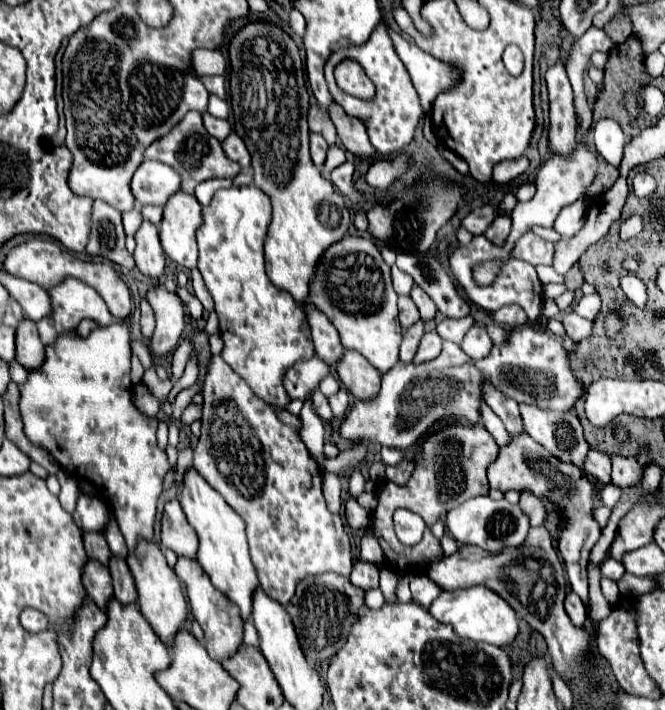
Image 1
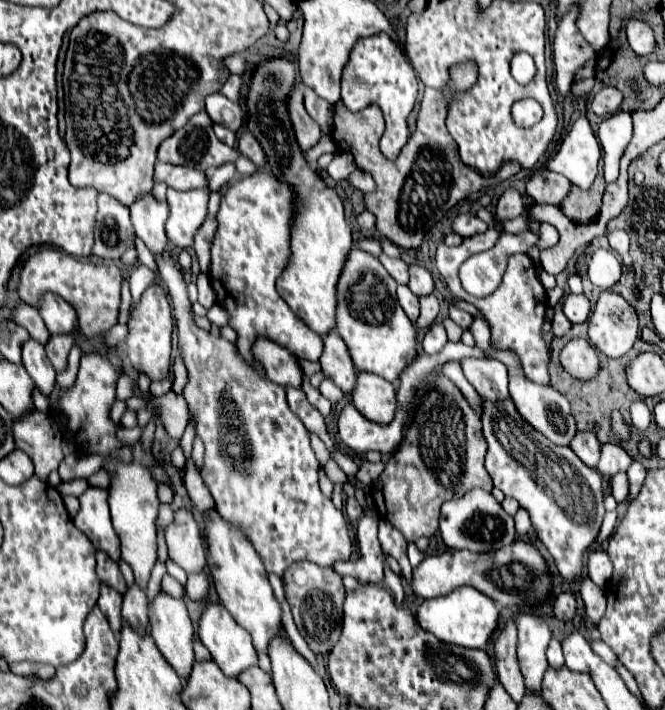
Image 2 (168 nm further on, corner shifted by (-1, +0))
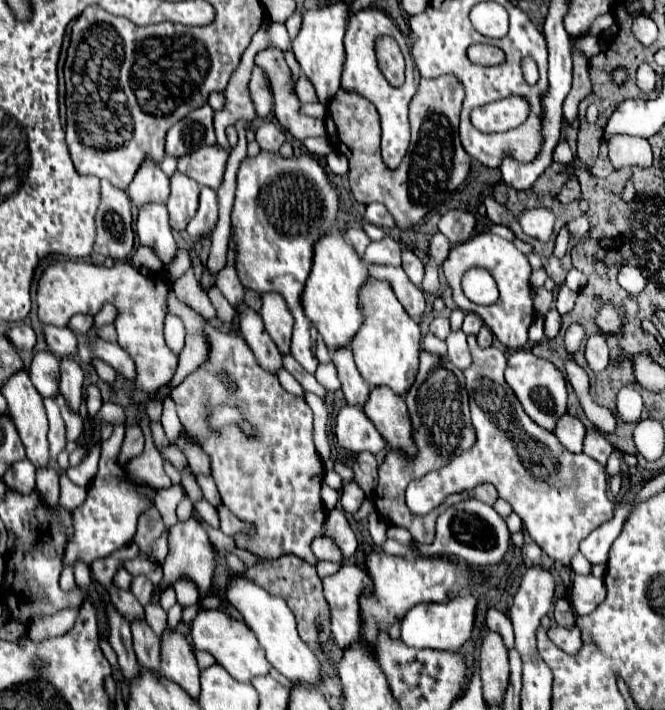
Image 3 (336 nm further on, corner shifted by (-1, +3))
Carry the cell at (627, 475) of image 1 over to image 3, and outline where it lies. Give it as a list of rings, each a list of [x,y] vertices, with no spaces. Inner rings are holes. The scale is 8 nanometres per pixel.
[[[588,430],[586,440],[584,440],[584,454],[588,454],[590,458],[606,466],[612,452],[614,452],[614,446],[598,430]]]

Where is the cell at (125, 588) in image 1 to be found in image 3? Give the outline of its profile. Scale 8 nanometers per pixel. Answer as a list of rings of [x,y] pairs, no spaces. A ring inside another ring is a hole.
[[[134,618],[130,622],[132,638],[134,638],[134,652],[138,664],[158,672],[160,666],[160,638],[152,632],[146,618]]]

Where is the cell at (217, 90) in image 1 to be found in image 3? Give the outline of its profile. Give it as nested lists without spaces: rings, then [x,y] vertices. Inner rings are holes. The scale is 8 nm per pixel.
[[[254,66],[248,90],[250,90],[250,98],[256,106],[256,114],[260,118],[266,118],[272,112],[272,92],[268,88],[268,82],[266,82],[266,76],[264,76],[262,68]]]

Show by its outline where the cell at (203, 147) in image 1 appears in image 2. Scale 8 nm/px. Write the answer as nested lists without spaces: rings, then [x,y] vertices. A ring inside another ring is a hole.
[[[200,111],[186,123],[186,127],[174,131],[172,137],[162,141],[162,145],[158,149],[158,159],[164,163],[172,163],[172,165],[190,165],[190,167],[198,167],[198,169],[210,169],[210,167],[218,167],[228,161],[236,161],[238,151],[234,151],[232,147],[218,141],[218,137],[212,131],[212,121],[210,121],[208,113]]]

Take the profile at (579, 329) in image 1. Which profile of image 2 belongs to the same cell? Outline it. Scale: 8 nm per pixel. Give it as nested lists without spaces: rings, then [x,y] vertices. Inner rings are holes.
[[[556,309],[554,319],[552,319],[552,333],[554,333],[554,337],[566,335],[566,331],[568,331],[570,327],[572,327],[572,323],[566,319],[566,315],[564,315],[560,309]]]

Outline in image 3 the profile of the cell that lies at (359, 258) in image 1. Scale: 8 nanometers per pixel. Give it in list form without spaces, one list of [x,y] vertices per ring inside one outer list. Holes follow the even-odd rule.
[[[368,278],[362,286],[360,294],[360,310],[364,314],[364,322],[360,330],[354,334],[350,346],[354,350],[354,362],[362,374],[362,378],[370,386],[390,386],[396,394],[404,394],[418,372],[418,354],[420,354],[420,338],[422,330],[416,320],[412,320],[398,298],[394,298],[394,290],[390,290],[390,282],[374,282]]]

